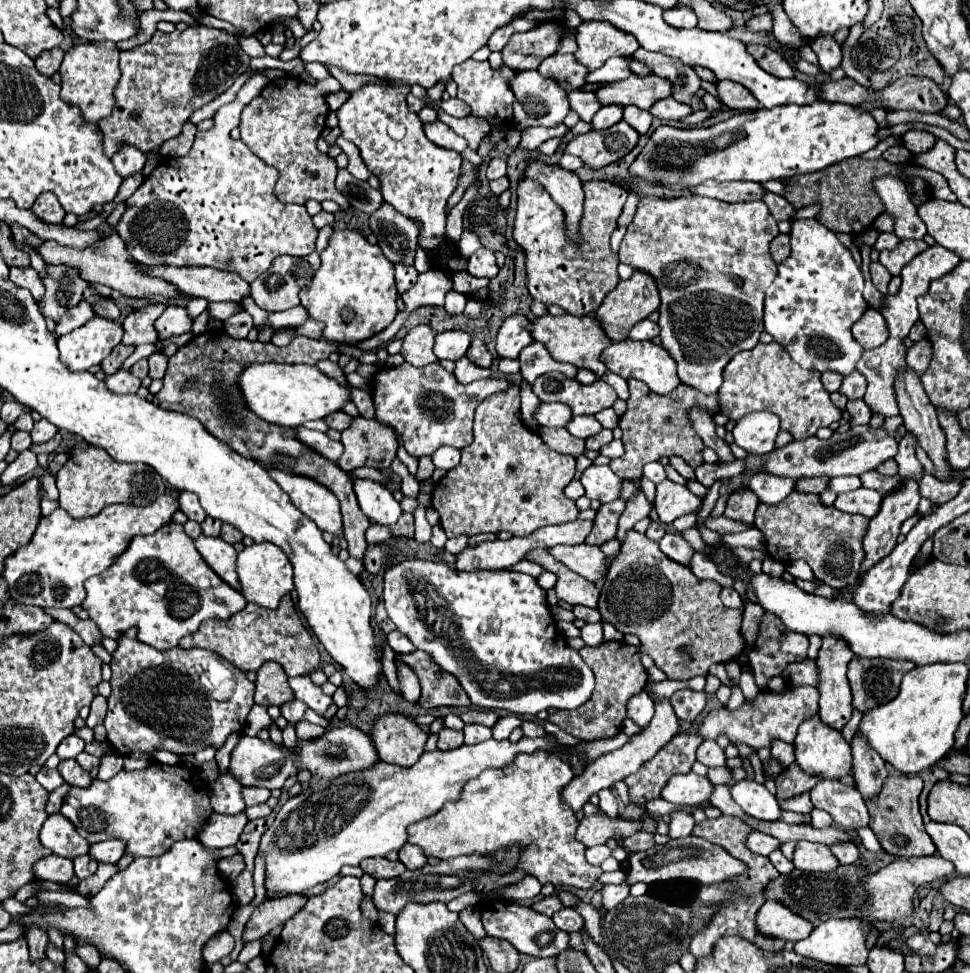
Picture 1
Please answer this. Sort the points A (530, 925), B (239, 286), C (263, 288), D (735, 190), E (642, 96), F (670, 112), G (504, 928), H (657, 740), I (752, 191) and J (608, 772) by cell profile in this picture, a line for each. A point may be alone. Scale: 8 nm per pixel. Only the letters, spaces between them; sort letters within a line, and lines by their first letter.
A G
B
C
D I
E
F
H J

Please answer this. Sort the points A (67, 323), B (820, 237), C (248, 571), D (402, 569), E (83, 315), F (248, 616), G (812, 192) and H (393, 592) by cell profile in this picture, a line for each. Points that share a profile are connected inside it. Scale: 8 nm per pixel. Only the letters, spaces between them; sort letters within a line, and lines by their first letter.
A E
B
C
D H
F
G

